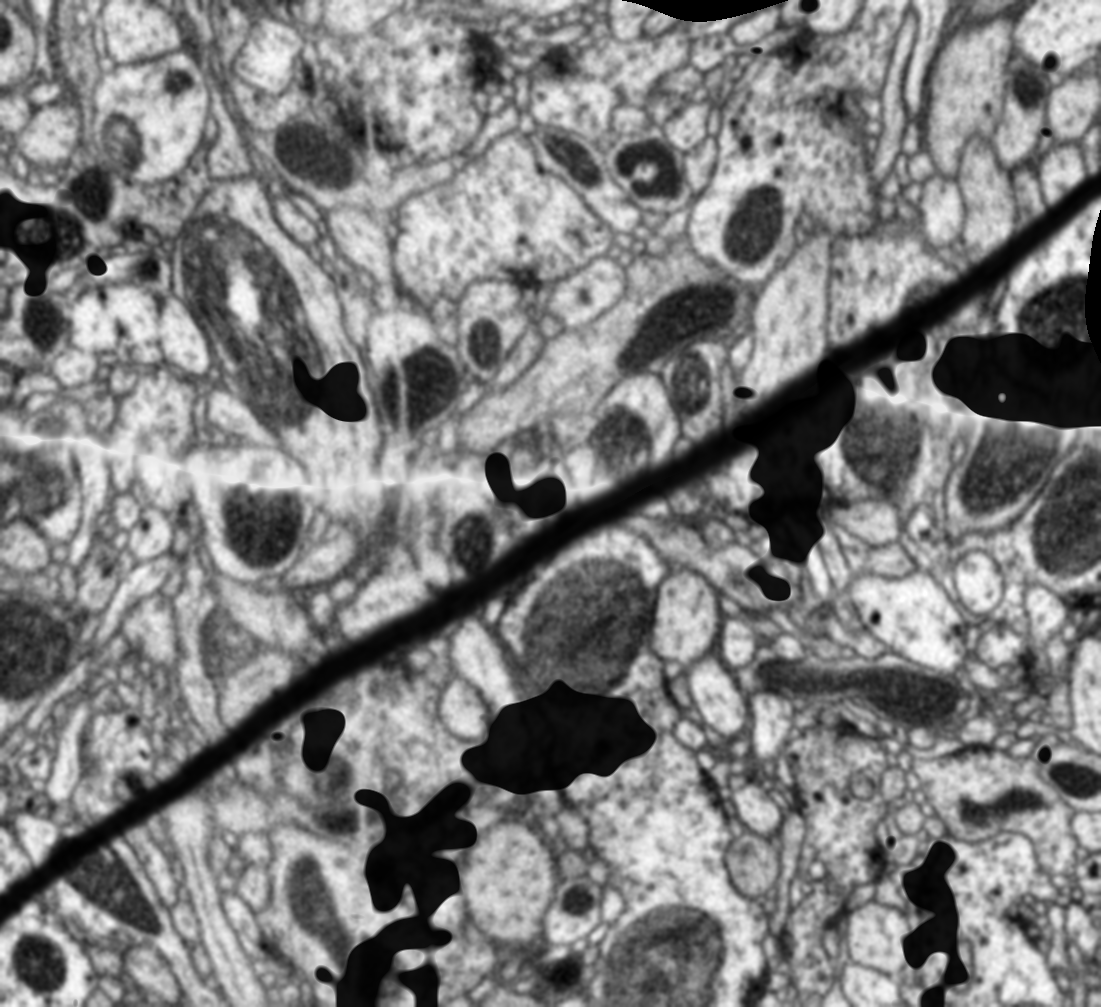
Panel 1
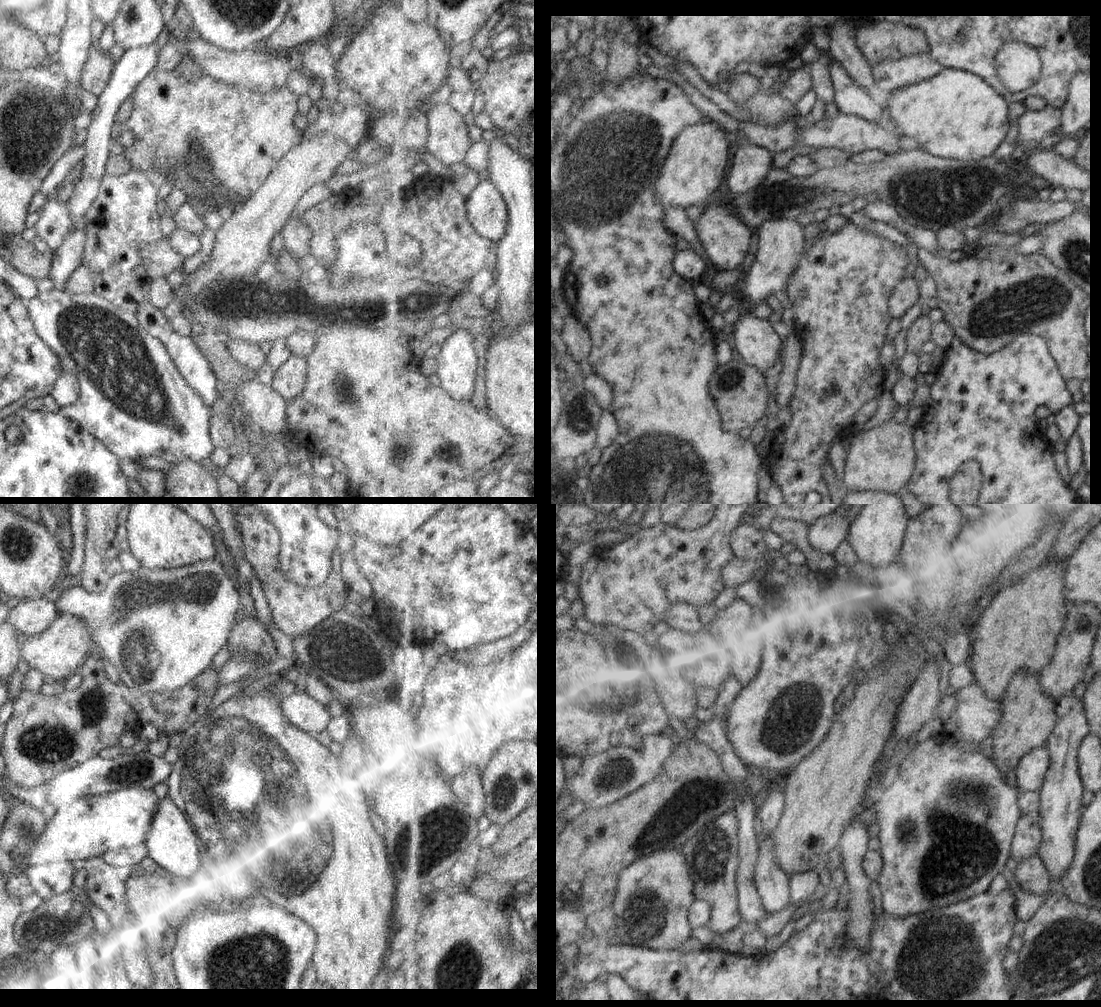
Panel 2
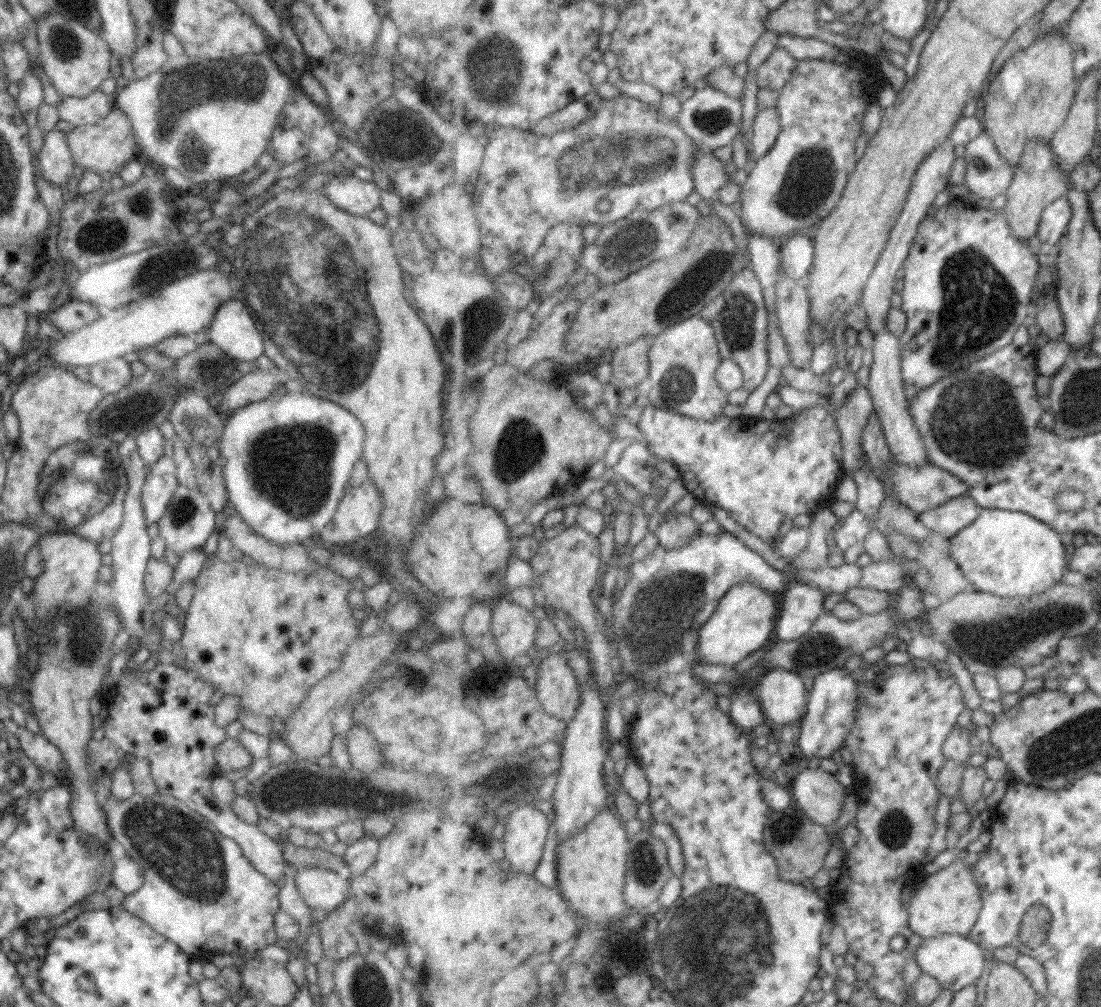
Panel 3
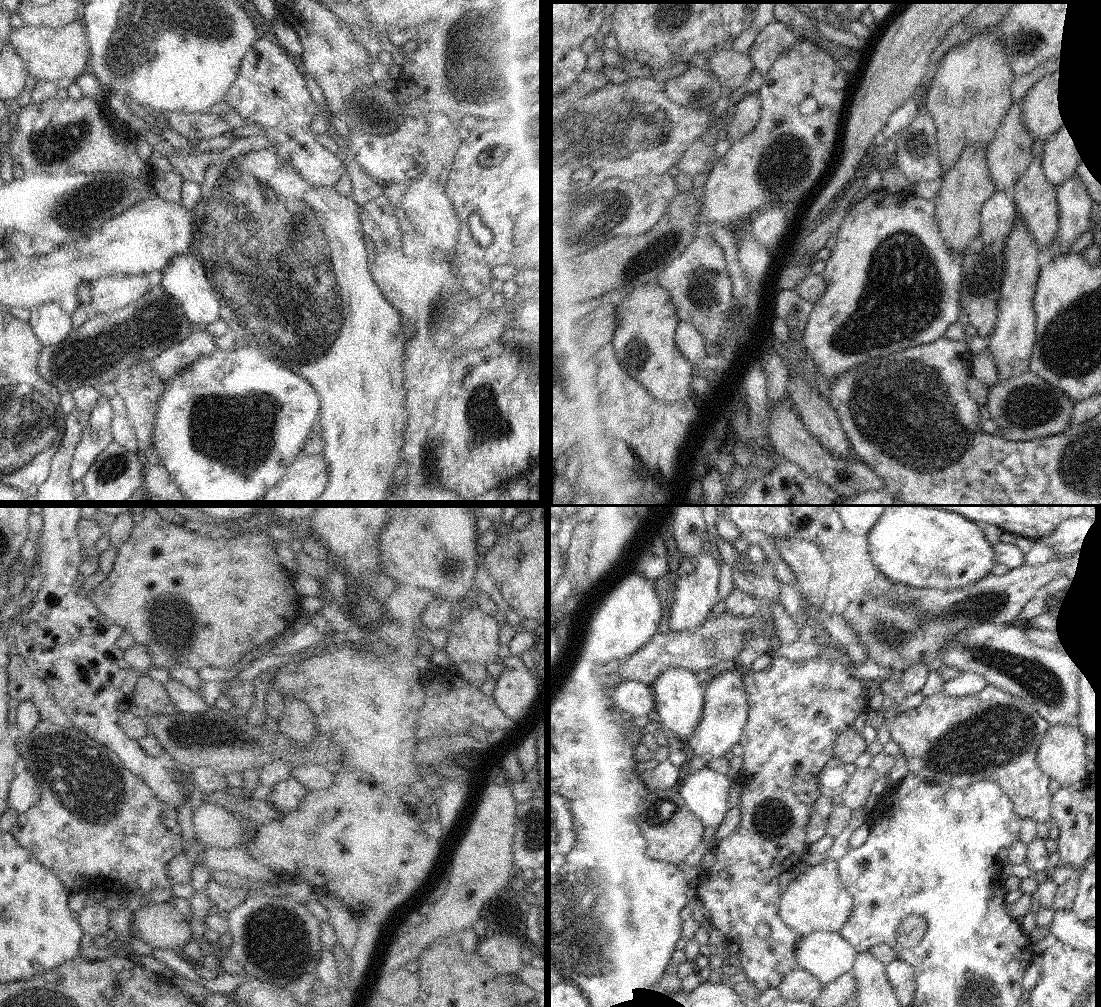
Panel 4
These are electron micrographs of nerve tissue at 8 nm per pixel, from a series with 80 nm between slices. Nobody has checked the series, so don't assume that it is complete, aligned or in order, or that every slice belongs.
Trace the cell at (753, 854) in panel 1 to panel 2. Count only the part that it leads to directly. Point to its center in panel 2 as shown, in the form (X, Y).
(739, 389)

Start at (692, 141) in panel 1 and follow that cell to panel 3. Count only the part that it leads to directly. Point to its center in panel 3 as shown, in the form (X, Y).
(774, 73)

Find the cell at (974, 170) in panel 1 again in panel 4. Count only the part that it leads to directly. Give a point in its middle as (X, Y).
(959, 205)

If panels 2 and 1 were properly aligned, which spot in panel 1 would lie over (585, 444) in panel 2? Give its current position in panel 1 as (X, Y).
(585, 925)

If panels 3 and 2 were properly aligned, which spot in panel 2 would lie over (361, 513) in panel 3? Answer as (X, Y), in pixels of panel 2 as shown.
(307, 26)

